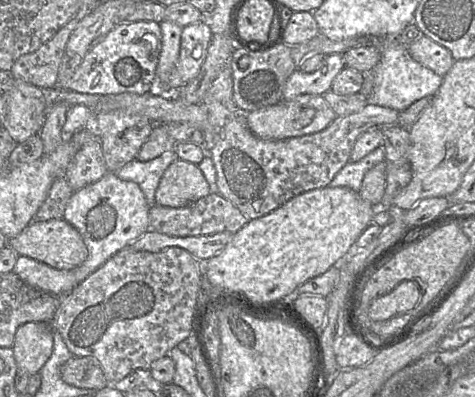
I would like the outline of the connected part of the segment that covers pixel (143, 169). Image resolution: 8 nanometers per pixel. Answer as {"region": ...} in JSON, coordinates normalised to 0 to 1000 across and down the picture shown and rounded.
{"region":[[[366,378],[349,380],[314,403],[280,401],[238,433],[248,448],[293,466],[316,521],[328,516],[326,486],[347,428],[375,398]]]}

